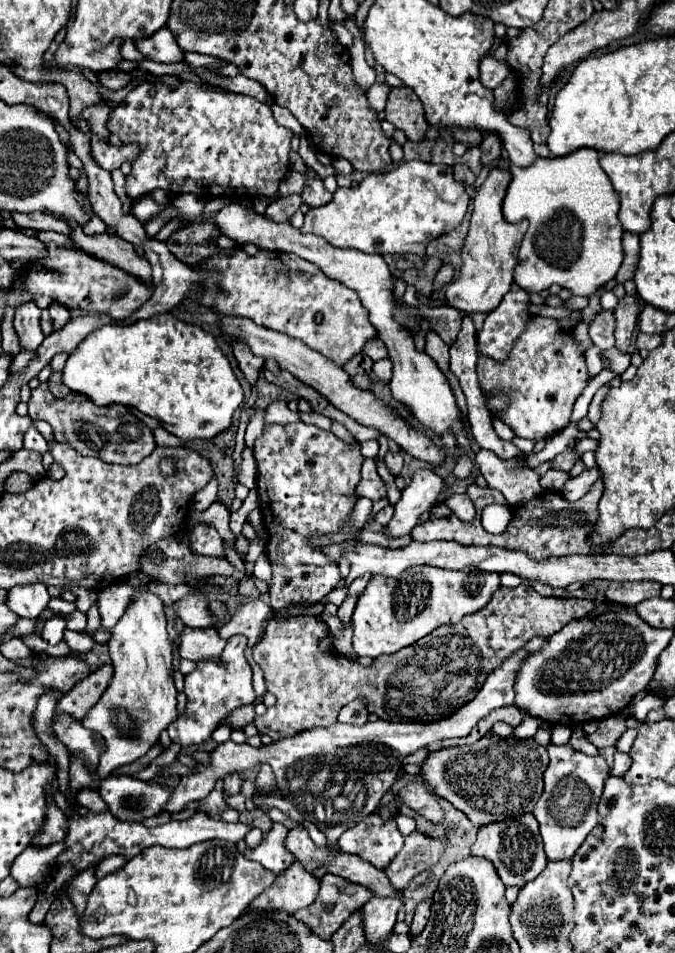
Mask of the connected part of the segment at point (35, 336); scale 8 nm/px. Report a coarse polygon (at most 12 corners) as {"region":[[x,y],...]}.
{"region":[[25,303],[15,313],[21,351],[35,351],[43,341],[39,309]]}

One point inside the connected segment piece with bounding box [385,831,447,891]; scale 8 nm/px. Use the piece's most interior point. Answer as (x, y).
(419, 853)

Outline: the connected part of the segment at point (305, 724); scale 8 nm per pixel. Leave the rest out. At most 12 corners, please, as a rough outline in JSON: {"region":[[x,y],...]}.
{"region":[[527,585],[371,667],[323,653],[319,617],[253,647],[273,741],[363,699],[385,721],[453,715],[535,635],[593,601]]}

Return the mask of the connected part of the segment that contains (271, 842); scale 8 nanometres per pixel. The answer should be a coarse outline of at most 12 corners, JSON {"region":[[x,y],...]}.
{"region":[[281,823],[263,833],[257,847],[243,855],[279,875],[293,863],[283,841],[287,827]]}

